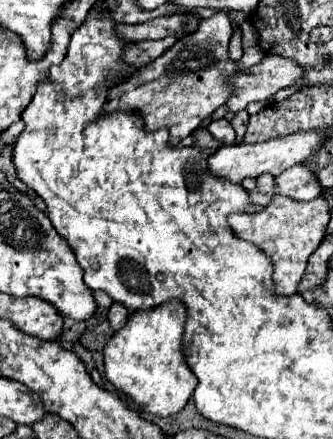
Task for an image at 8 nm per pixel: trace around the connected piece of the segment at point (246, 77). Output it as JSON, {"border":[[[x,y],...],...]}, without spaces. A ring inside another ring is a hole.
{"border":[[[266,54],[262,62],[236,74],[236,78],[230,80],[230,84],[236,88],[232,98],[226,102],[226,106],[232,112],[240,112],[250,102],[270,100],[278,90],[288,88],[298,80],[302,80],[304,74],[306,68],[294,62],[292,58]]]}

